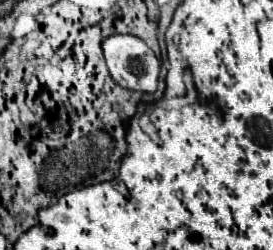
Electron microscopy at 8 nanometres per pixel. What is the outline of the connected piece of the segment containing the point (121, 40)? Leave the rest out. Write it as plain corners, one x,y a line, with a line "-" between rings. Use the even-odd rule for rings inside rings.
113,34
101,42
103,56
113,80
129,90
155,92
159,60
137,36

